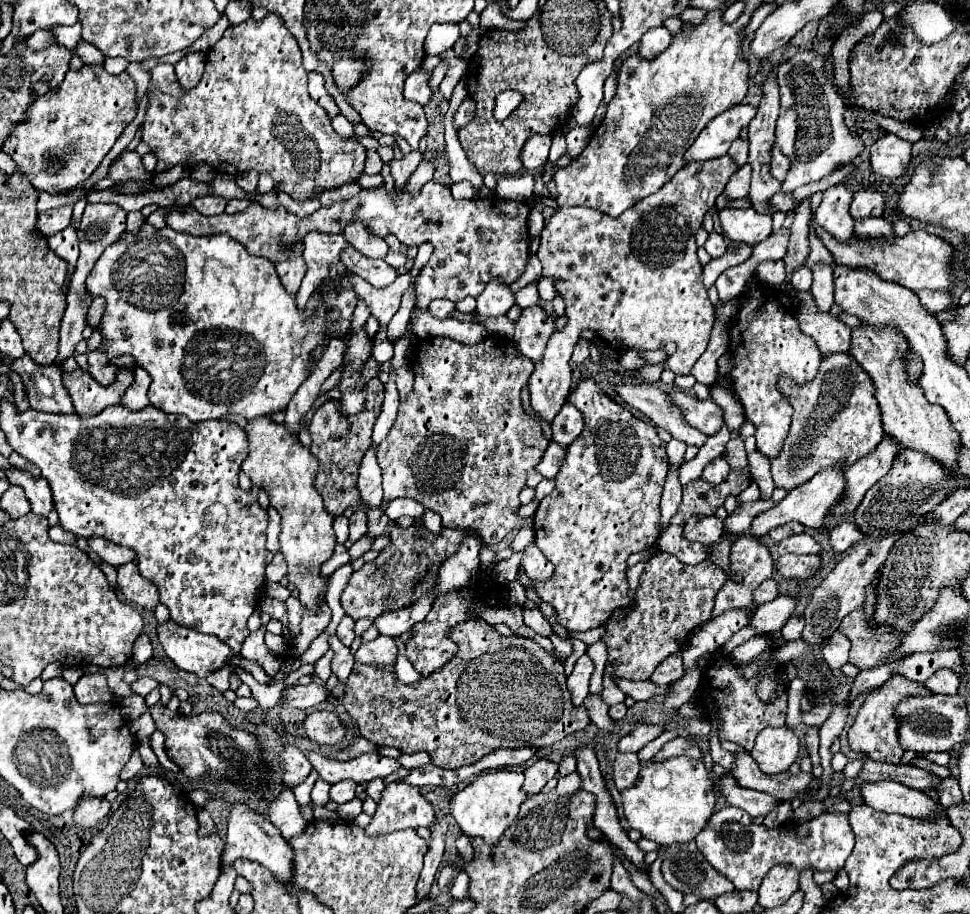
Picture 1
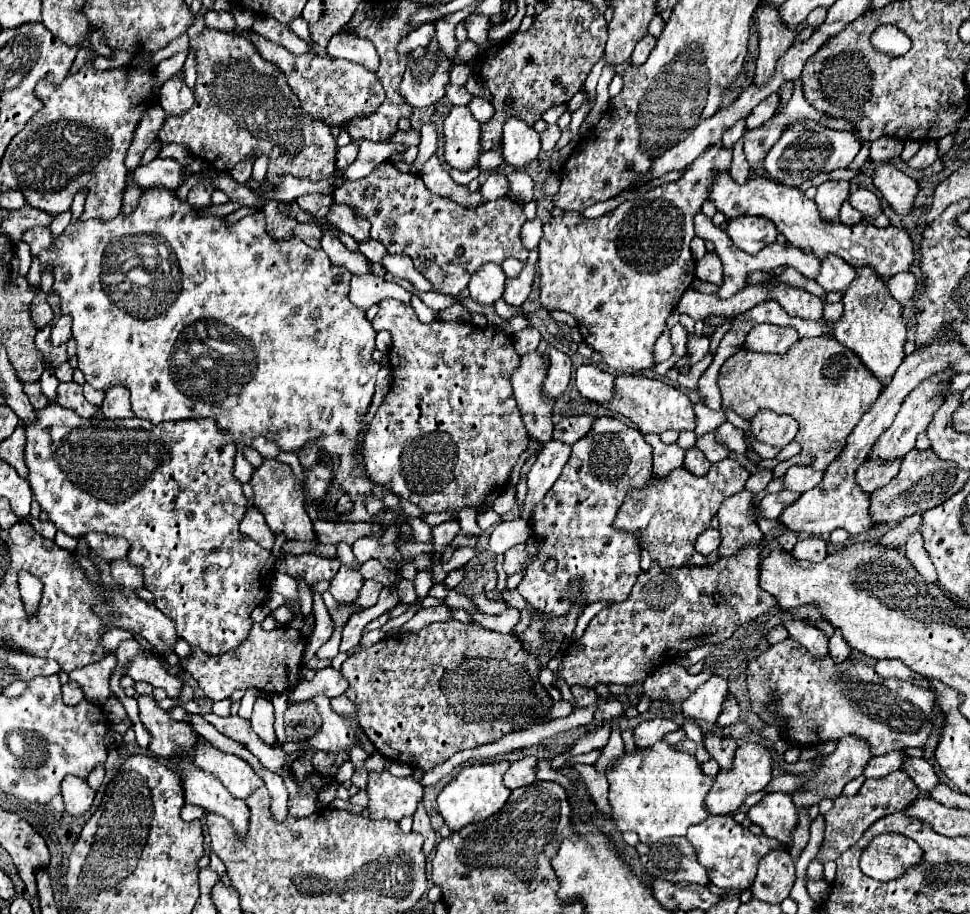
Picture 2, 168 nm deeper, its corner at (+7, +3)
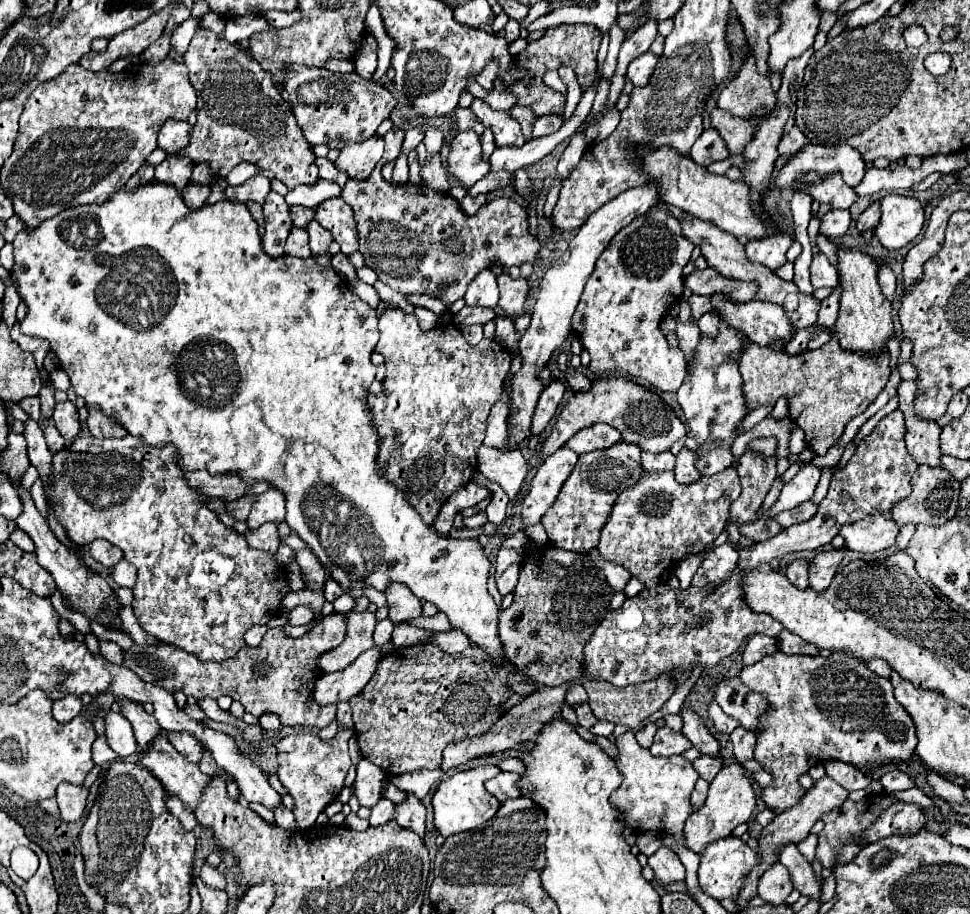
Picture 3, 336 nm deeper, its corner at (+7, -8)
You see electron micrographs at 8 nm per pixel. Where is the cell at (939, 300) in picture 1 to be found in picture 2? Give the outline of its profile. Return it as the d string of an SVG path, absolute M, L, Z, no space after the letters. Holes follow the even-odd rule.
M903 272L899 276L893 276L887 282L887 288L891 292L891 296L899 302L899 304L907 304L915 298L917 290L919 290L919 282L911 272Z

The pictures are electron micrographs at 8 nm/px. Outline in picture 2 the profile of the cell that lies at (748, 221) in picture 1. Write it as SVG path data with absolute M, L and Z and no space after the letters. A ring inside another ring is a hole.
M739 216L727 220L727 230L733 244L747 254L757 254L767 244L775 242L777 228L763 216Z

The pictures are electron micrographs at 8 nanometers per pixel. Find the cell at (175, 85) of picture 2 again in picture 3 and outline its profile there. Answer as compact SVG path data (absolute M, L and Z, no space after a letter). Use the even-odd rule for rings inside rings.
M169 119L157 137L157 147L163 149L167 155L177 155L181 149L185 149L191 141L191 125L189 123L175 123L175 119Z

